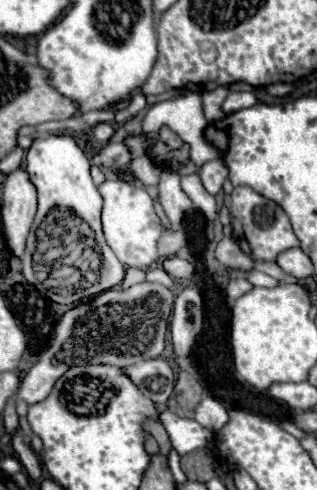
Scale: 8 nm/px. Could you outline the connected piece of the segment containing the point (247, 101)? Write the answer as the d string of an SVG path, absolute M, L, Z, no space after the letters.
M228 91L228 97L226 97L226 101L224 101L224 105L222 105L222 109L224 109L224 113L226 115L230 115L230 113L236 113L236 111L242 111L242 109L248 109L248 107L254 107L258 101L256 101L256 97L252 95L252 93L248 93L248 91Z

